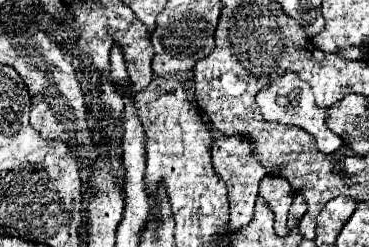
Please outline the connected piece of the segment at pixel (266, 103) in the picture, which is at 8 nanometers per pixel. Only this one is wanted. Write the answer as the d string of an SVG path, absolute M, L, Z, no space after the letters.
M283 75L281 79L277 79L271 85L265 85L259 93L257 93L257 105L263 113L265 121L275 121L275 123L285 123L285 125L295 125L305 129L309 135L315 137L319 151L323 153L333 153L343 145L343 139L339 135L335 135L327 123L325 123L325 113L327 107L317 107L313 103L313 91L311 87L307 87L305 81L301 81L297 75Z

